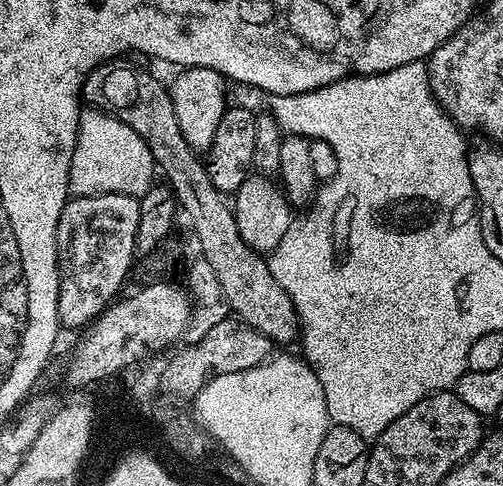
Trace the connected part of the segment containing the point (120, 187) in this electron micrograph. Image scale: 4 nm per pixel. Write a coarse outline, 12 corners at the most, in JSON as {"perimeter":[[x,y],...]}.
{"perimeter":[[113,114],[79,120],[69,189],[137,196],[154,185],[147,144]]}

